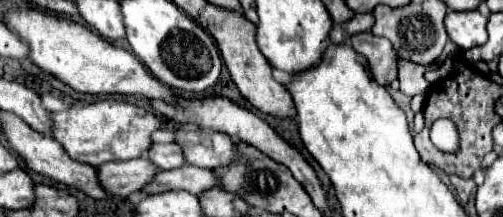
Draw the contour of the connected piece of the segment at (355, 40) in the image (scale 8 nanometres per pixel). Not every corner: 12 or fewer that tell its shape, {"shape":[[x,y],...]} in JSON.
{"shape":[[360,33],[350,45],[366,57],[380,85],[396,79],[392,43],[372,33]]}

